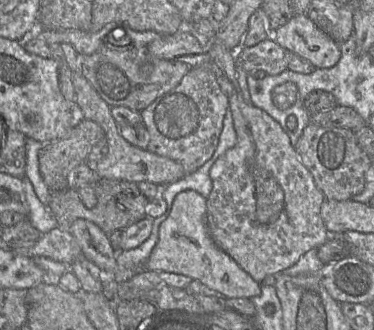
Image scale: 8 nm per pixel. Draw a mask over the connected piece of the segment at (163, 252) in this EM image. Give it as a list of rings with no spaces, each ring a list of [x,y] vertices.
[[[194,190],[176,195],[168,217],[159,227],[158,241],[142,271],[163,271],[198,280],[228,298],[252,298],[261,294],[260,283],[245,272],[213,241],[207,223],[207,198]]]

